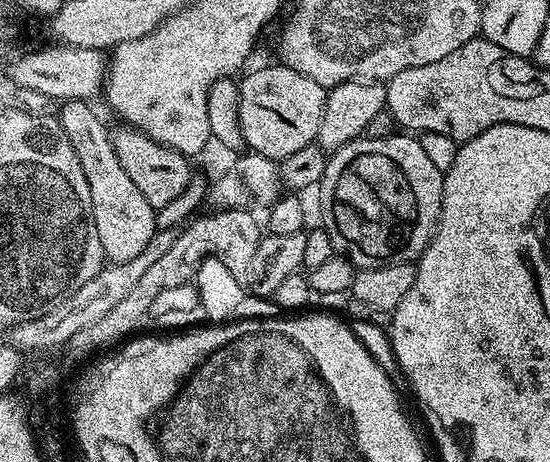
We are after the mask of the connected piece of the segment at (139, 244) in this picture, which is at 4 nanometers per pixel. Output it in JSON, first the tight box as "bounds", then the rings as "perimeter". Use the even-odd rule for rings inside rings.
{"bounds":[59,100,157,264],"perimeter":[[[83,100],[64,101],[60,105],[59,119],[67,140],[75,150],[75,158],[79,158],[79,166],[83,166],[87,190],[91,190],[95,230],[99,230],[99,242],[103,246],[105,259],[109,264],[127,263],[131,258],[138,257],[156,234],[157,213],[151,202],[143,198],[135,182],[131,182],[127,170],[123,170],[119,154],[115,154],[110,129],[105,129],[104,122],[97,117],[93,106]]]}

